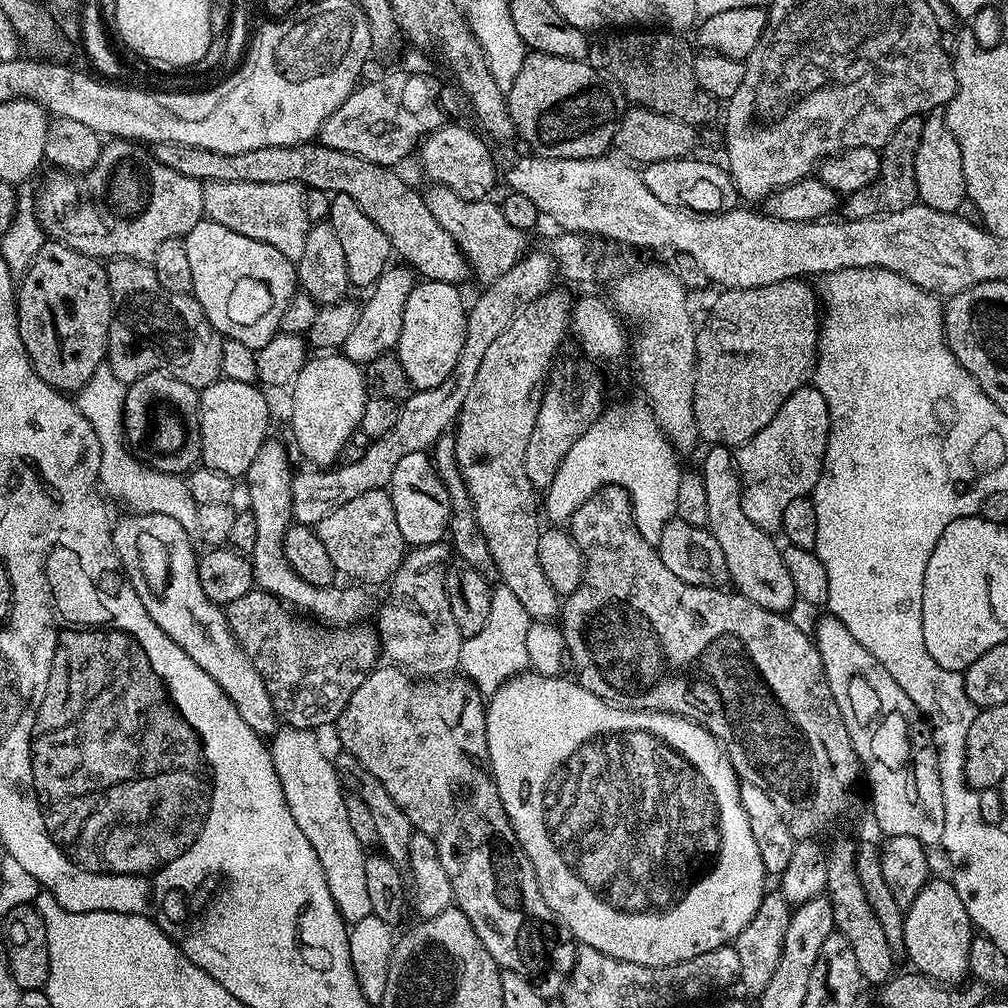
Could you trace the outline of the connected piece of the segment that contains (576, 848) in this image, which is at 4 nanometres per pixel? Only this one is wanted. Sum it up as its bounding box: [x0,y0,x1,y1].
[484,670,766,968]

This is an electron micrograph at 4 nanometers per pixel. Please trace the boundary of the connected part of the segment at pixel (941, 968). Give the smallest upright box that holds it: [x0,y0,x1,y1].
[904,878,973,982]

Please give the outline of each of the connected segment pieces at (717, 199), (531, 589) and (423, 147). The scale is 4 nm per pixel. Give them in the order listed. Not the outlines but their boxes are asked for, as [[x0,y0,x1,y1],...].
[[642,158,738,212],[454,290,573,622],[418,122,496,200]]

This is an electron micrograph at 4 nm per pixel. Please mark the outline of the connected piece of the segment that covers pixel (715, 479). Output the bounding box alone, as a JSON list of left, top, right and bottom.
[698,446,798,613]

